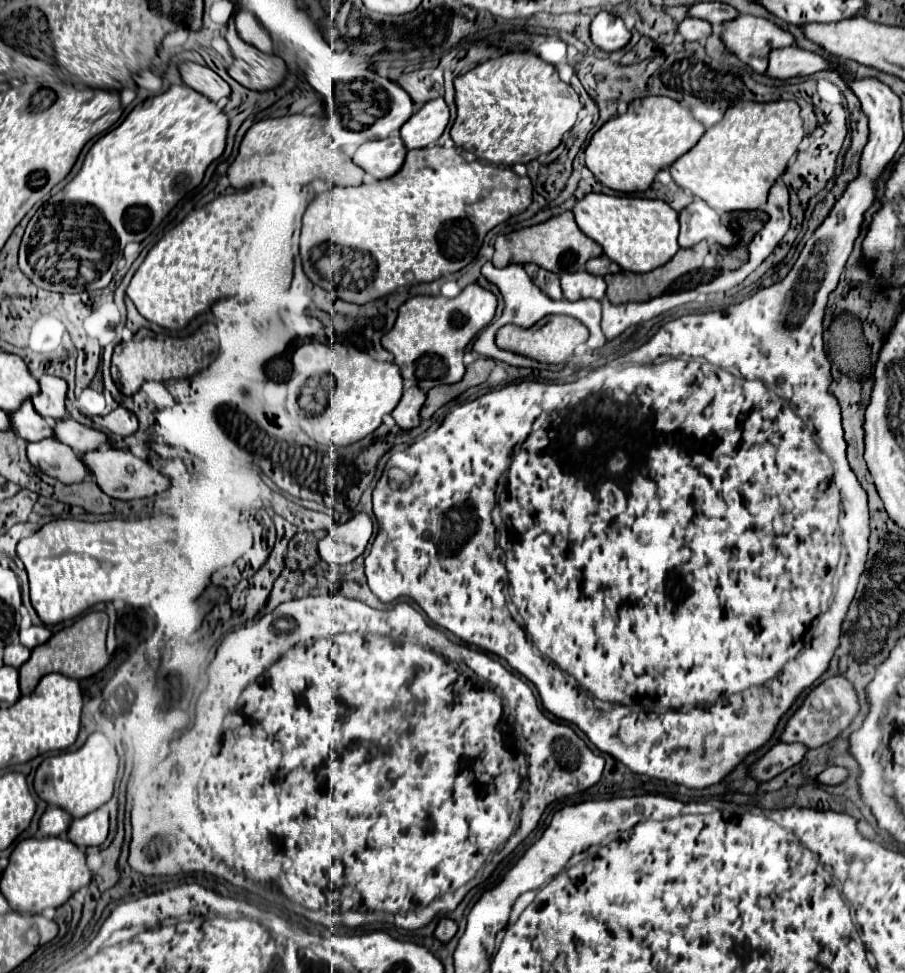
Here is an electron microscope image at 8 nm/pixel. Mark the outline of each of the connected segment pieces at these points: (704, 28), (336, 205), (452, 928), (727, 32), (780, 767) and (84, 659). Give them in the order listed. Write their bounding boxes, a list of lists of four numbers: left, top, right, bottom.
[[677,16,713,42],[301,146,533,304],[435,918,457,942],[721,16,795,74],[747,742,807,782],[19,612,109,694]]

